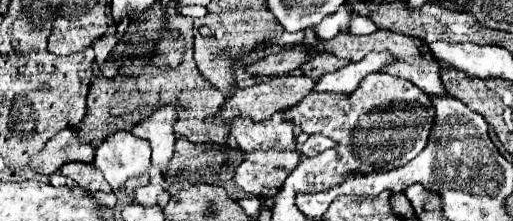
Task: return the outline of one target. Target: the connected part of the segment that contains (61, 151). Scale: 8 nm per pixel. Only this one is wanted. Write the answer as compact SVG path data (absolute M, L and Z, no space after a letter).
M61 130L43 146L43 150L31 156L29 168L37 174L53 174L67 162L91 164L93 158L95 148L79 146L79 142L75 142L75 130Z

